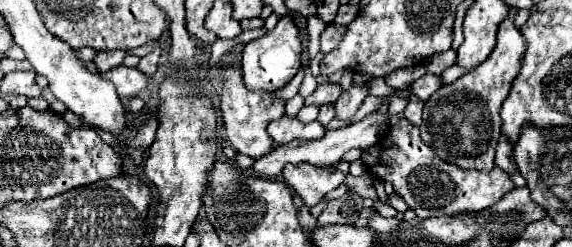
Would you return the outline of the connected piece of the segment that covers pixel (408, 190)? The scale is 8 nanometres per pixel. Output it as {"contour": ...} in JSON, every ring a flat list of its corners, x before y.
{"contour":[[401,119,395,125,391,125,373,147,363,151,361,163,365,165,367,173,371,169,371,173,377,179,389,181,395,193,405,199,409,209,413,209,419,219,455,215,463,211,483,211,497,203,505,193,515,189,509,175,499,167,493,167,493,171,489,173,477,169,465,171,457,165,439,159,423,143,419,127,411,125,407,119]]}

